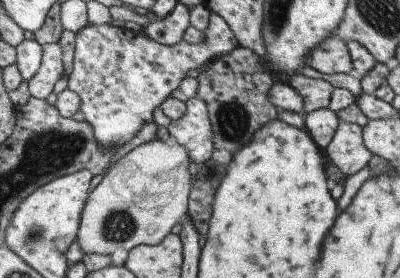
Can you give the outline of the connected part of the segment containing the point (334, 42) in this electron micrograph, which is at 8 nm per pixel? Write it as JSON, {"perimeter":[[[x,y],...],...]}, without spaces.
{"perimeter":[[[329,35],[309,49],[304,64],[323,74],[353,74],[348,46],[343,39],[335,35]]]}

